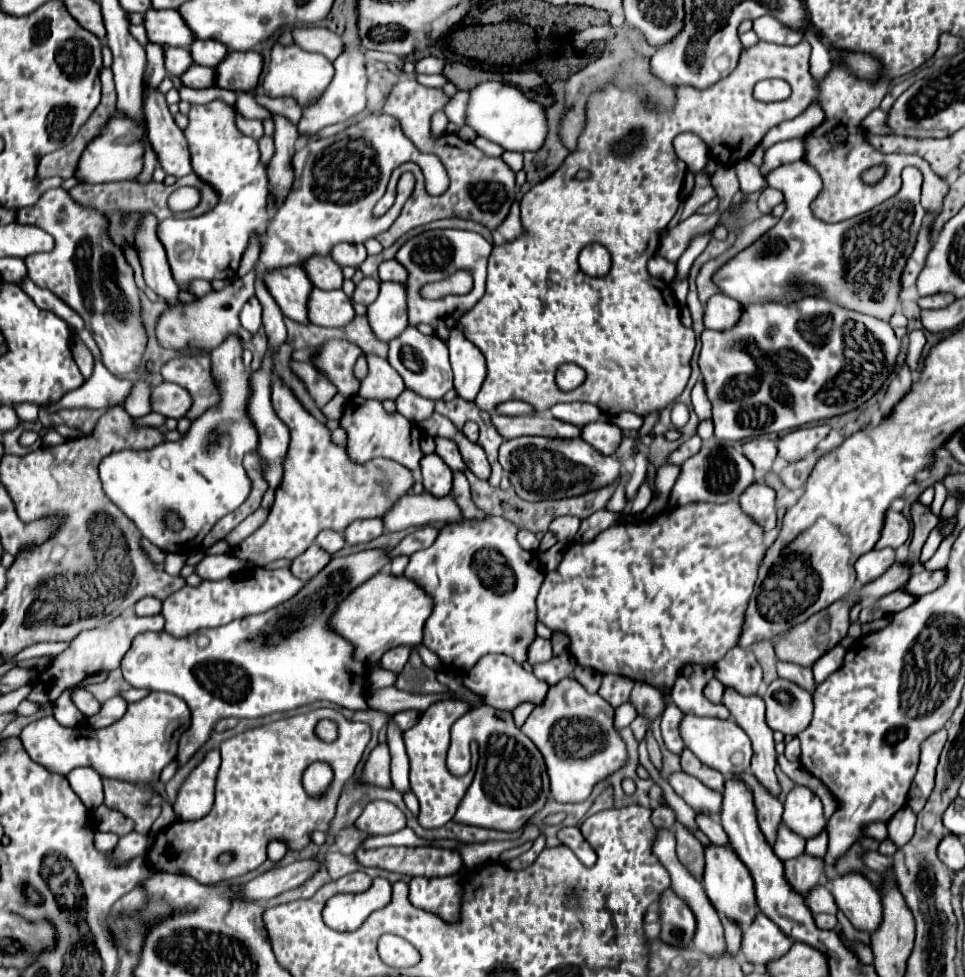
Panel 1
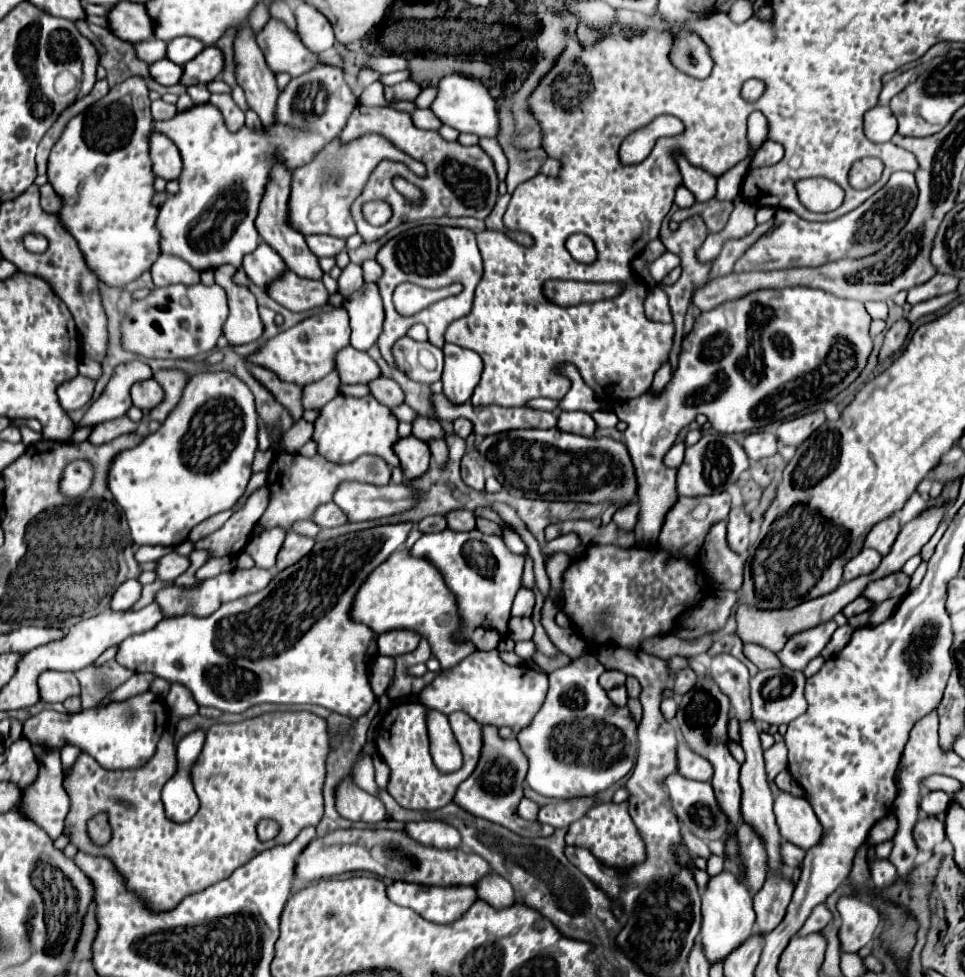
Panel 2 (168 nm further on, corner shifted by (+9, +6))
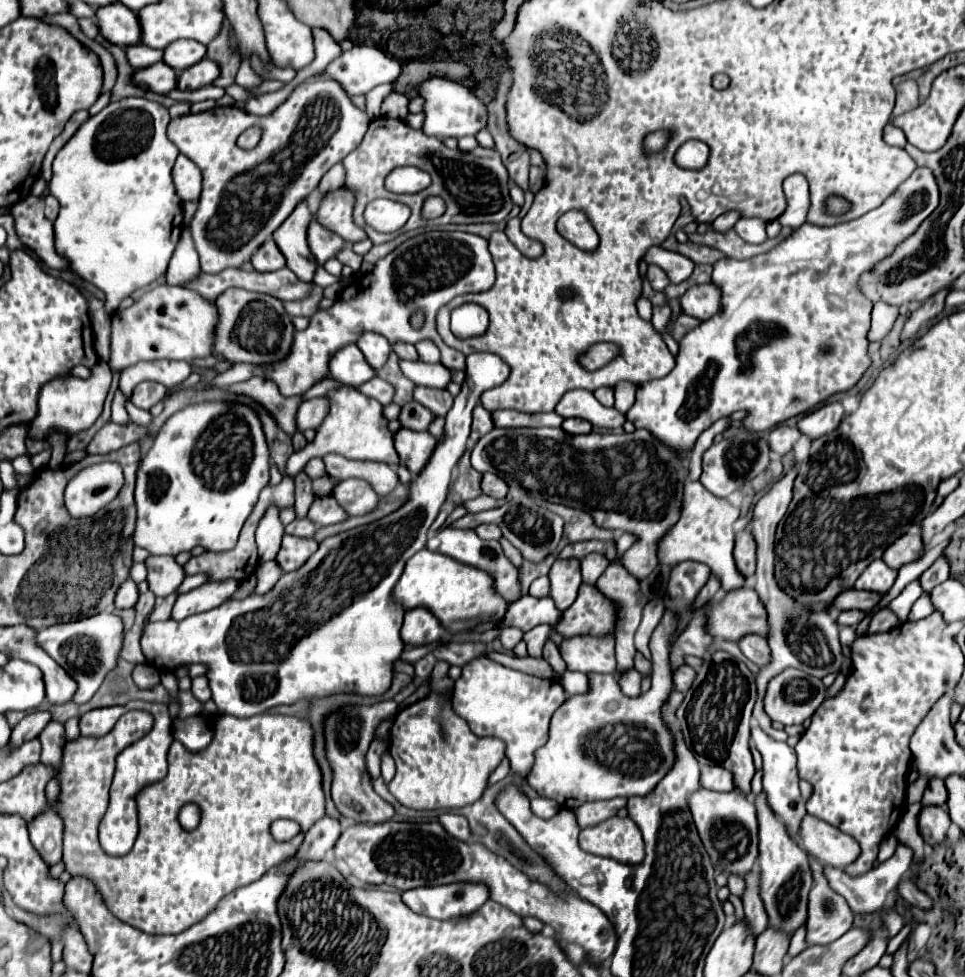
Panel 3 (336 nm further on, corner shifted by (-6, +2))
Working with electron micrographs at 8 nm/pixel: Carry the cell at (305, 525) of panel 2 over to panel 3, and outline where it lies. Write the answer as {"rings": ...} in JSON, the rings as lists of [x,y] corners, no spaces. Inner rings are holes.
{"rings":[[[299,517],[285,527],[285,533],[295,537],[313,537],[313,531],[315,531],[315,525],[307,517]]]}

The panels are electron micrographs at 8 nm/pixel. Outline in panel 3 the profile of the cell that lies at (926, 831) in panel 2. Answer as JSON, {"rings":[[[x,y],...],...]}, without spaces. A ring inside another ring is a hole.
{"rings":[[[929,805],[923,807],[917,815],[917,827],[919,827],[919,835],[923,837],[925,843],[929,845],[937,845],[945,839],[945,833],[949,829],[949,813],[939,807],[939,805]]]}

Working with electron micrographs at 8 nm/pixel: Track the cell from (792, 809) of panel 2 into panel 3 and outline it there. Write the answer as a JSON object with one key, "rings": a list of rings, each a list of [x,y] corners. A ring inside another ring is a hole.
{"rings":[[[805,815],[799,839],[809,855],[819,859],[823,865],[831,865],[837,869],[845,869],[847,865],[851,865],[861,851],[859,843],[851,835],[811,815]]]}

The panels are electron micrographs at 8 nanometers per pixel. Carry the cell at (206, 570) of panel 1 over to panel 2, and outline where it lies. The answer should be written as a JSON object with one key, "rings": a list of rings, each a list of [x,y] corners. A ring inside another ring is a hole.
{"rings":[[[176,551],[168,553],[158,561],[158,569],[156,569],[158,579],[164,583],[172,583],[176,577],[180,577],[188,569],[188,565],[190,565],[190,557],[178,555]]]}

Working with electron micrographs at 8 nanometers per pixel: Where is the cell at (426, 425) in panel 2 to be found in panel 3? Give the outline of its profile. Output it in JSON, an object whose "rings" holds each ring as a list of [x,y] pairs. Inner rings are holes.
{"rings":[[[411,401],[411,405],[403,405],[399,413],[399,423],[413,431],[427,431],[429,423],[433,421],[433,415],[427,411],[427,407],[419,405],[417,401]]]}

